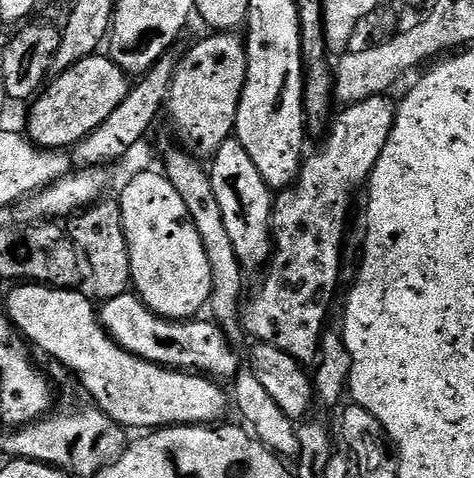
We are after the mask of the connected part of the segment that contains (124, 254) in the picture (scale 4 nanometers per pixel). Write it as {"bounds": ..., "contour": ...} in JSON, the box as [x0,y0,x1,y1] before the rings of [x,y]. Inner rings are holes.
{"bounds":[67,199,133,302],"contour":[[[101,199],[95,205],[75,214],[67,222],[68,238],[79,247],[80,252],[88,260],[87,276],[92,281],[91,292],[101,302],[118,299],[118,295],[129,292],[133,288],[132,268],[130,267],[130,247],[126,243],[126,231],[122,223],[122,211],[119,200]]]}

